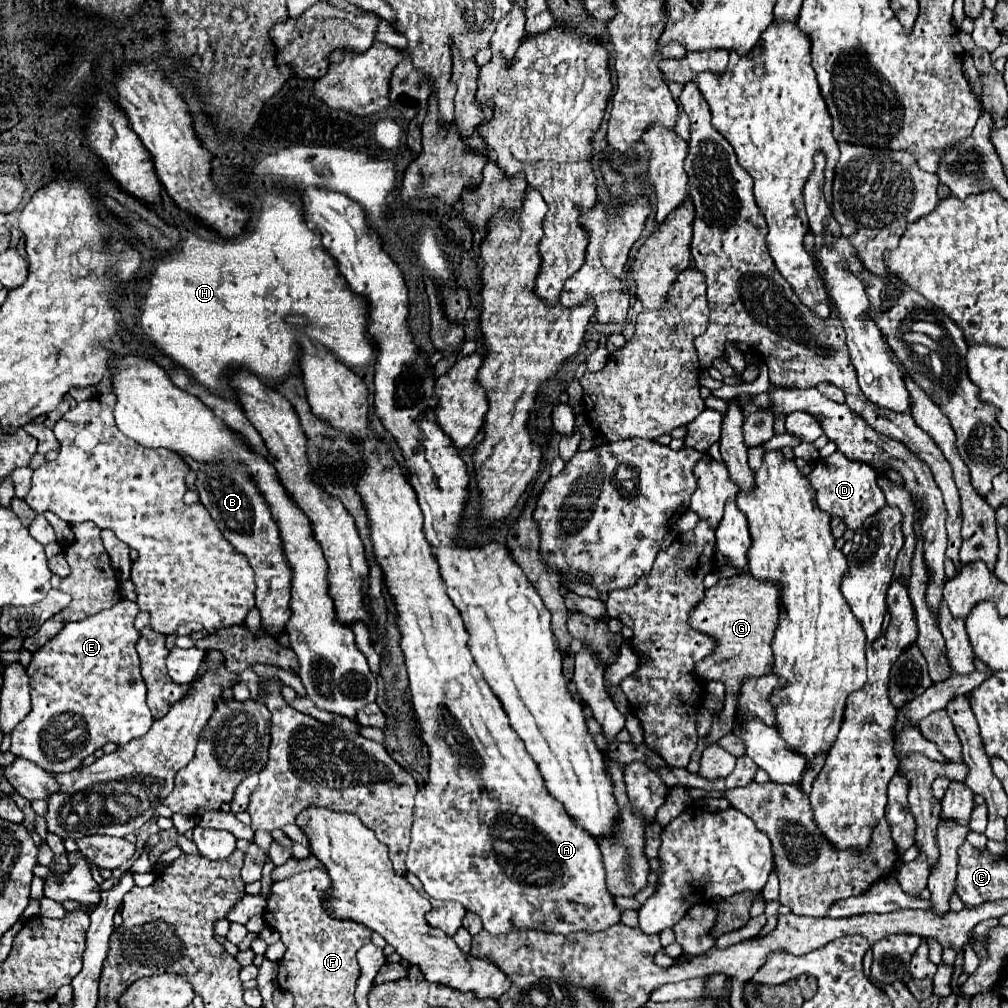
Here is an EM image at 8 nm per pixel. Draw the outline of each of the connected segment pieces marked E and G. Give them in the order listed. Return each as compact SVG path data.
M121 599L121 603L113 605L111 609L103 609L97 615L77 623L67 623L55 635L55 639L33 653L33 659L27 667L33 707L27 713L27 719L23 719L23 723L19 723L19 727L13 731L13 753L17 757L29 759L49 773L63 773L77 769L79 761L93 755L109 741L125 745L149 731L153 715L145 703L147 689L139 673L139 655L135 649L139 631L135 629L133 621L137 615L139 605L135 601Z
M735 575L729 579L719 579L717 585L705 591L705 599L699 601L691 609L689 625L691 629L711 635L715 639L715 651L695 663L695 673L703 681L721 681L727 689L729 701L725 701L723 713L713 717L713 725L707 737L701 737L697 741L697 749L691 755L691 761L687 765L689 771L699 769L699 759L703 747L707 743L715 743L723 735L731 733L733 721L735 721L735 707L737 707L737 691L749 677L761 677L771 671L771 639L773 631L777 627L779 619L779 589L775 589L773 583L761 583L753 579L751 575Z

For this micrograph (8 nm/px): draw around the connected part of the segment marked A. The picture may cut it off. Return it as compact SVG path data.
M301 341L301 369L311 411L327 419L333 427L359 439L367 471L359 479L359 495L367 507L371 541L377 563L383 569L387 589L395 599L397 625L401 631L401 649L409 673L409 689L413 709L421 727L421 739L429 749L429 781L417 791L413 807L411 845L407 853L407 871L415 873L423 889L433 899L457 901L467 911L481 917L483 929L489 933L511 933L523 929L541 929L553 933L603 931L619 923L613 897L605 887L605 869L601 863L599 843L571 821L565 807L547 791L539 767L511 727L503 705L489 689L483 673L473 661L467 647L467 629L457 607L447 595L447 587L439 575L431 545L423 533L423 513L417 503L415 489L401 475L391 453L381 445L377 435L369 431L367 421L367 387L359 375L337 361L323 347Z

